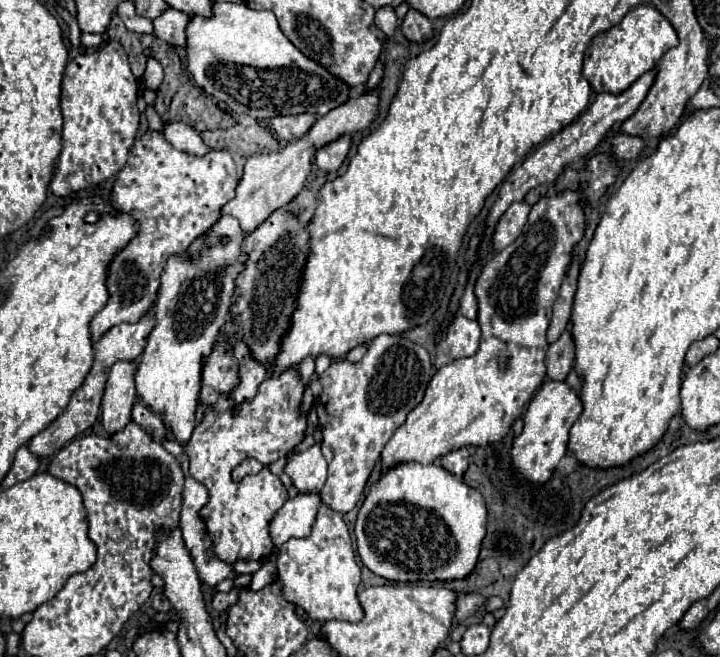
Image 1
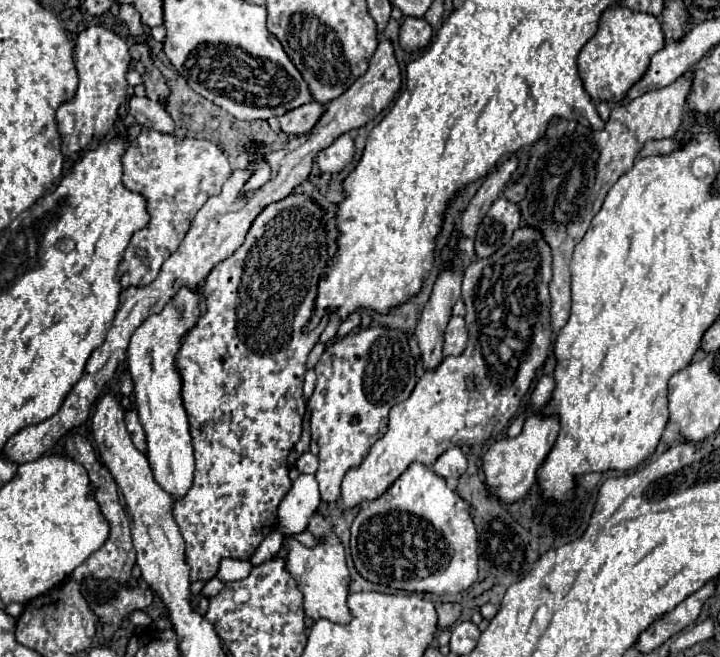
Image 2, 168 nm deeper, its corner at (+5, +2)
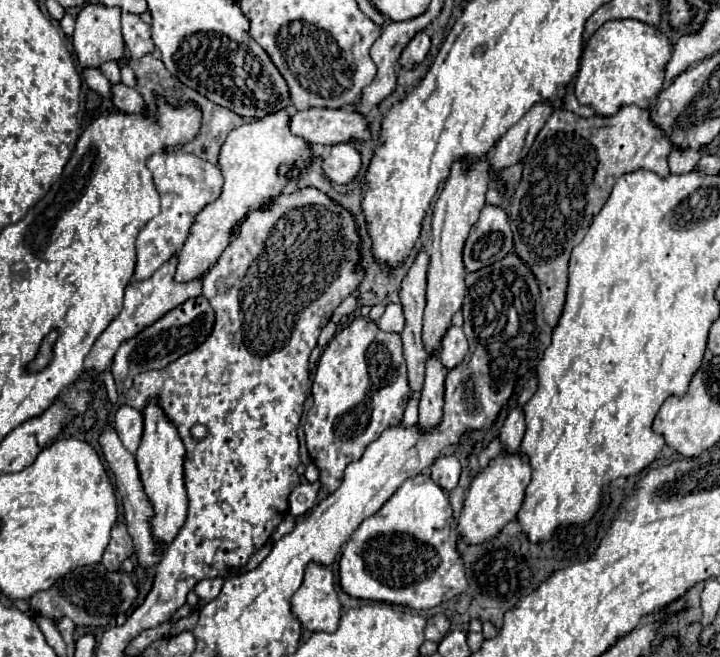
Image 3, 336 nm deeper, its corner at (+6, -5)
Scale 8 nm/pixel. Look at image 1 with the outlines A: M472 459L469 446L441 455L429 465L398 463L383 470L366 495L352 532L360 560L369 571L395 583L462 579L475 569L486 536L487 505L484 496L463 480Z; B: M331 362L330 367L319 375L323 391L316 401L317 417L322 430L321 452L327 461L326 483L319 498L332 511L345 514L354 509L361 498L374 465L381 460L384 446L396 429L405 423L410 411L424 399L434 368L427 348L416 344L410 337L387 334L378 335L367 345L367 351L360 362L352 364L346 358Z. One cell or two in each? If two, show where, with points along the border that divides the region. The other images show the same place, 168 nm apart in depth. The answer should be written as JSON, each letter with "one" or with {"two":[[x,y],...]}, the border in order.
{"A":{"two":[[434,463],[440,464],[462,478]]},"B":"one"}

